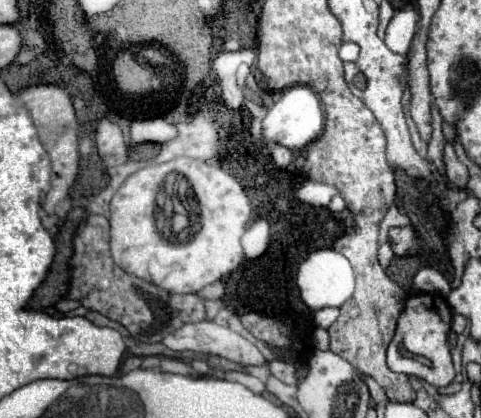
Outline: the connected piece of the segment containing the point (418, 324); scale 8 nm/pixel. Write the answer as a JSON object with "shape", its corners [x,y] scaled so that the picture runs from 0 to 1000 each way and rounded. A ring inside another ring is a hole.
{"shape":[[[911,699],[852,703],[840,718],[836,746],[827,756],[827,780],[823,780],[819,813],[807,828],[807,880],[815,890],[827,890],[827,895],[877,904],[890,919],[898,919],[902,928],[919,928],[919,923],[931,923],[936,914],[944,914],[944,876],[940,876],[940,856],[936,856],[936,833],[931,833],[936,775],[940,775],[940,742],[936,742],[931,722],[919,703],[911,703]],[[832,818],[840,818],[848,842],[890,856],[898,866],[898,880],[886,880],[869,866],[857,866],[852,856],[836,856],[827,847],[827,823]]]}

